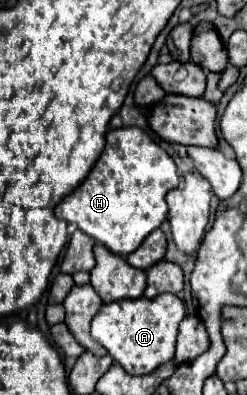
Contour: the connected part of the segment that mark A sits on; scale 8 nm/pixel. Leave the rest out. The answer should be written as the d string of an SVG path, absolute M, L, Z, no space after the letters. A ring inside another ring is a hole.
M161 293L153 299L121 299L103 305L91 321L91 337L101 343L107 353L131 375L145 375L171 361L175 355L175 337L185 317L185 305L177 295Z

